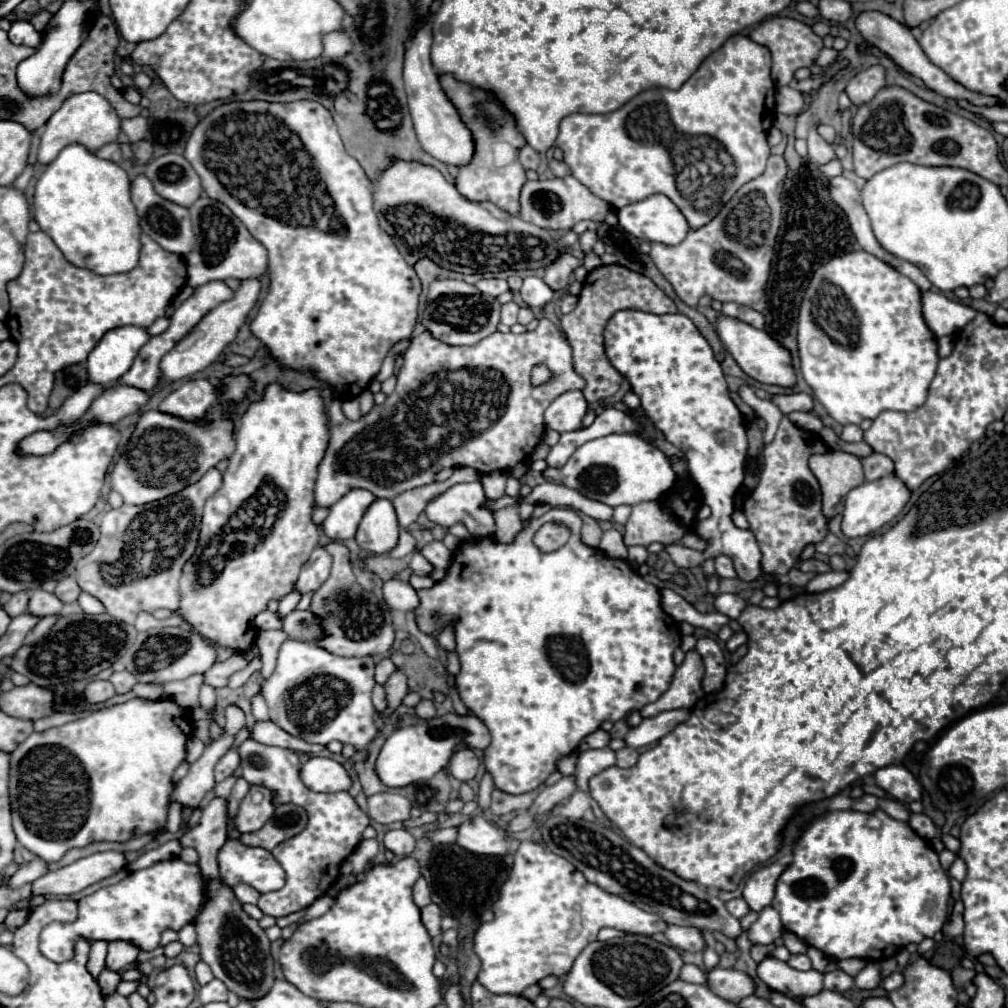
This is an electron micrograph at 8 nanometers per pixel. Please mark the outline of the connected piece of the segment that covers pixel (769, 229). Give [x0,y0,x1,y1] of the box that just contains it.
[651,156,787,310]

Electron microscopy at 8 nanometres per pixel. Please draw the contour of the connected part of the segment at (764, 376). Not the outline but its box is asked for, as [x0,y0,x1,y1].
[715,314,795,388]

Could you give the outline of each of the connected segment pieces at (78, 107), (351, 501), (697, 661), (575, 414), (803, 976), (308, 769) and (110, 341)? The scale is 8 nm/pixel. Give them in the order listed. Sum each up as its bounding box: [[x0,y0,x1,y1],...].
[[37,92,121,164],[321,488,377,542],[641,650,705,718],[545,390,587,432],[757,958,823,1000],[301,756,353,792],[87,326,151,386]]

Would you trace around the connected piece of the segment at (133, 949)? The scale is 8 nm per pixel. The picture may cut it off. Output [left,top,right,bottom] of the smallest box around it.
[107,940,139,972]

